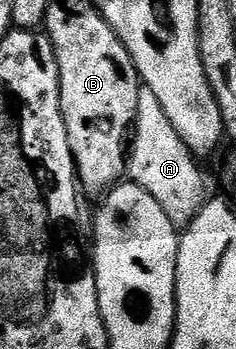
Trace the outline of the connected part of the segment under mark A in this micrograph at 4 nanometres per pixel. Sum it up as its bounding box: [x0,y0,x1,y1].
[128,90,204,229]

